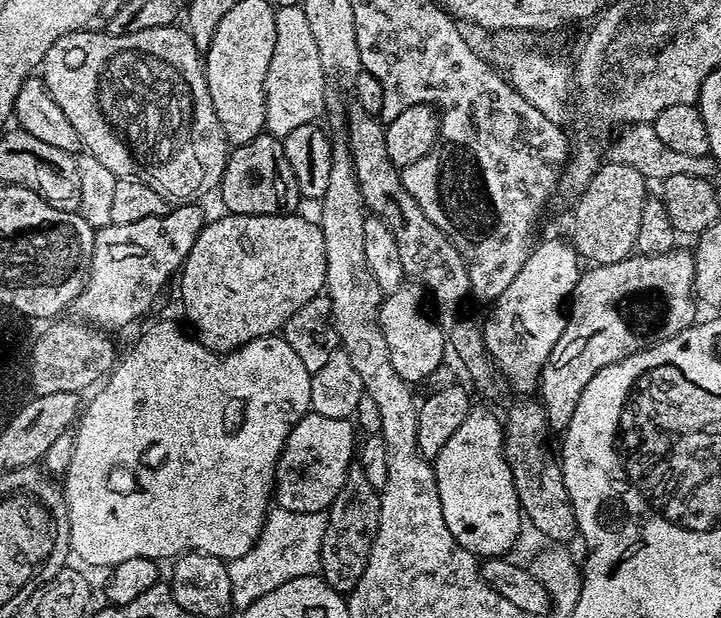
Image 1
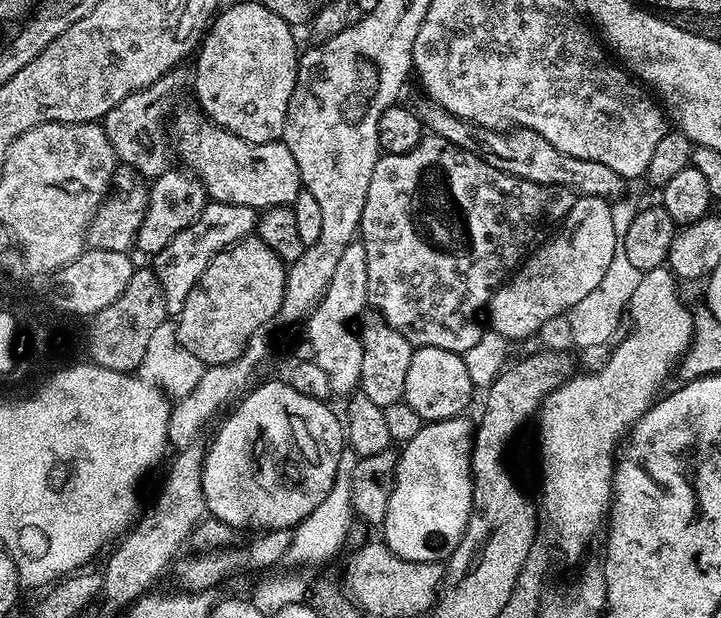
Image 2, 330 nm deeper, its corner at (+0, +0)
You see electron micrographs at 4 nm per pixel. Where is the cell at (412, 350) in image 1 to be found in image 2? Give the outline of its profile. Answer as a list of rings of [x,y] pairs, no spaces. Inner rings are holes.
[[[426,346],[413,351],[410,371],[406,373],[403,401],[412,406],[424,422],[464,416],[472,400],[472,392],[474,386],[461,353],[438,350],[438,346]]]

